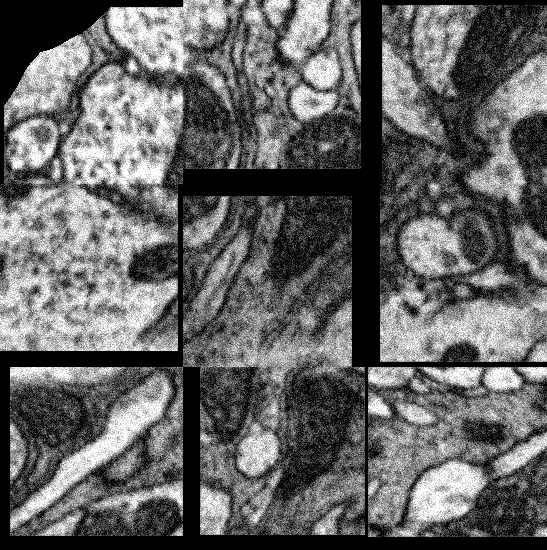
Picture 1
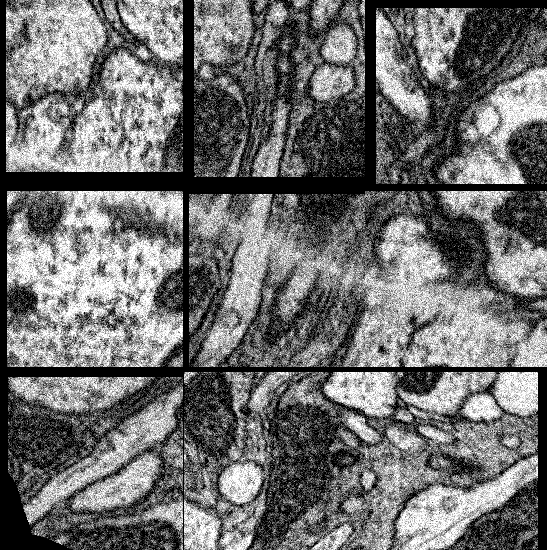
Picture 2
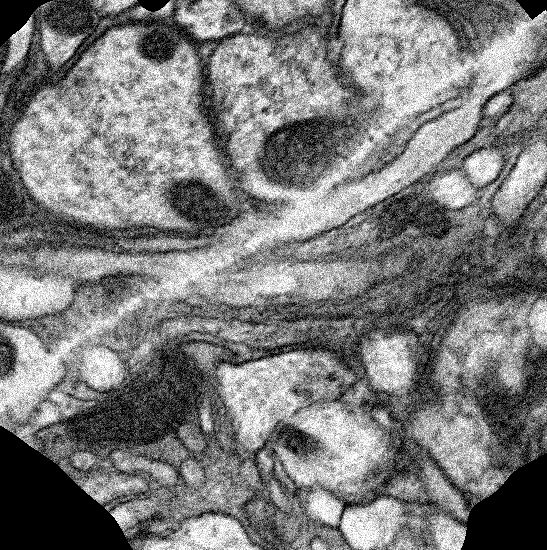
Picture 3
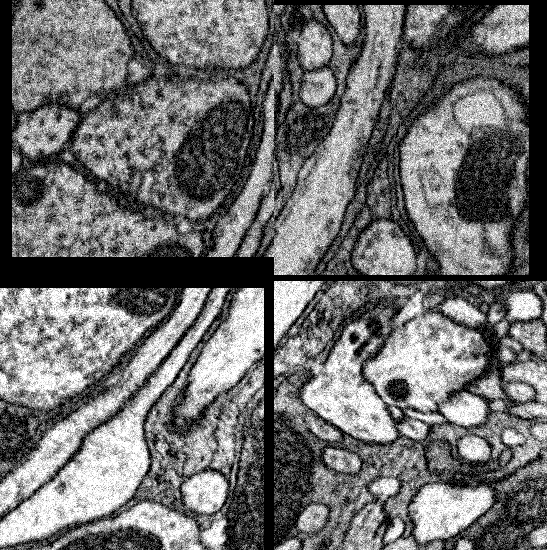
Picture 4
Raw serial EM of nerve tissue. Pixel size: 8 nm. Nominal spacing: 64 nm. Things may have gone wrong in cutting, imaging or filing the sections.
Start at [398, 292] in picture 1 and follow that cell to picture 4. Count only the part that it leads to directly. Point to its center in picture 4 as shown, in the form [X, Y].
[339, 394]

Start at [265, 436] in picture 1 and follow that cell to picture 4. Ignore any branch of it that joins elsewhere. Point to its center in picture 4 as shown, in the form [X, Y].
[205, 493]

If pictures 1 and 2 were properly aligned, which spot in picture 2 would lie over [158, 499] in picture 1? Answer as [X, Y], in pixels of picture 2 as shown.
[151, 519]

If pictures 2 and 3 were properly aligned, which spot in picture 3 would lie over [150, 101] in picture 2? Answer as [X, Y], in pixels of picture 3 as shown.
[307, 82]

